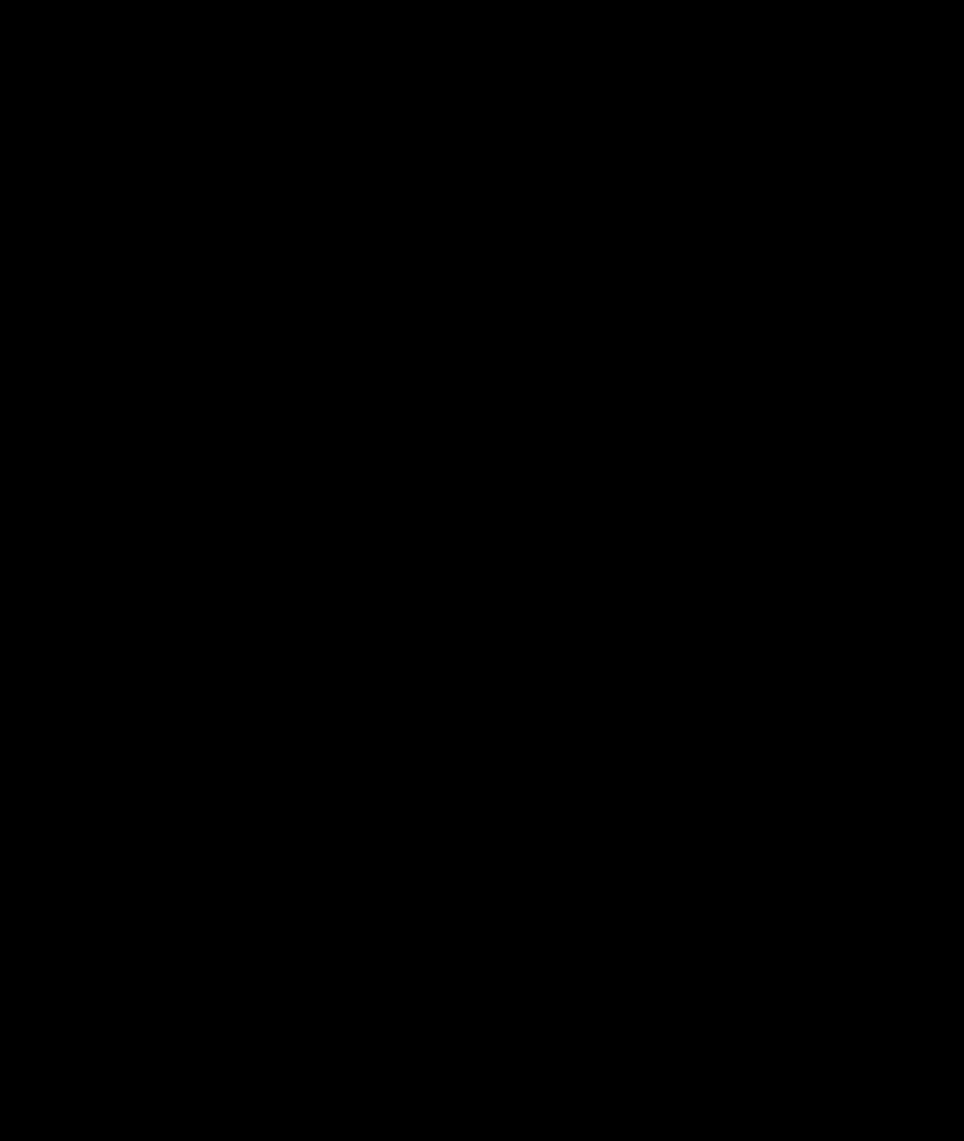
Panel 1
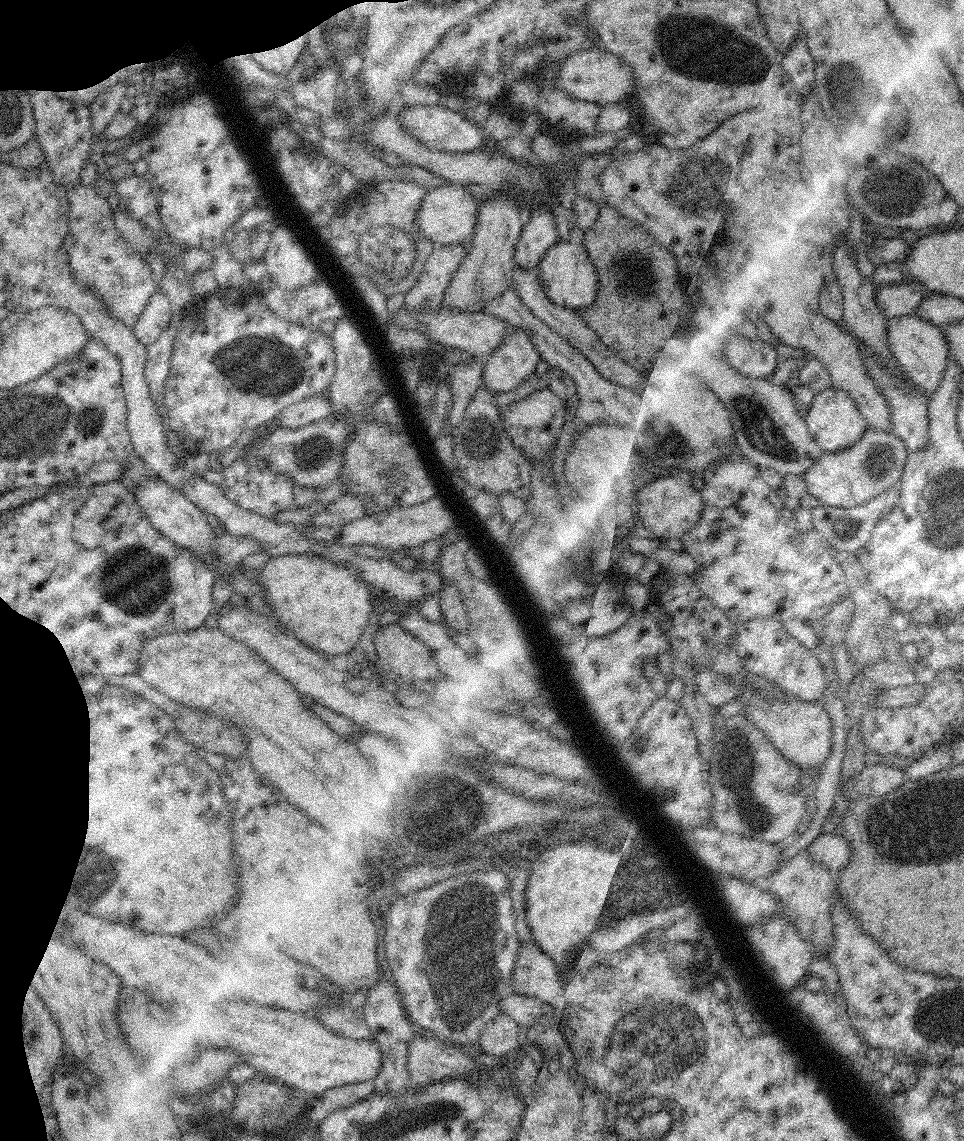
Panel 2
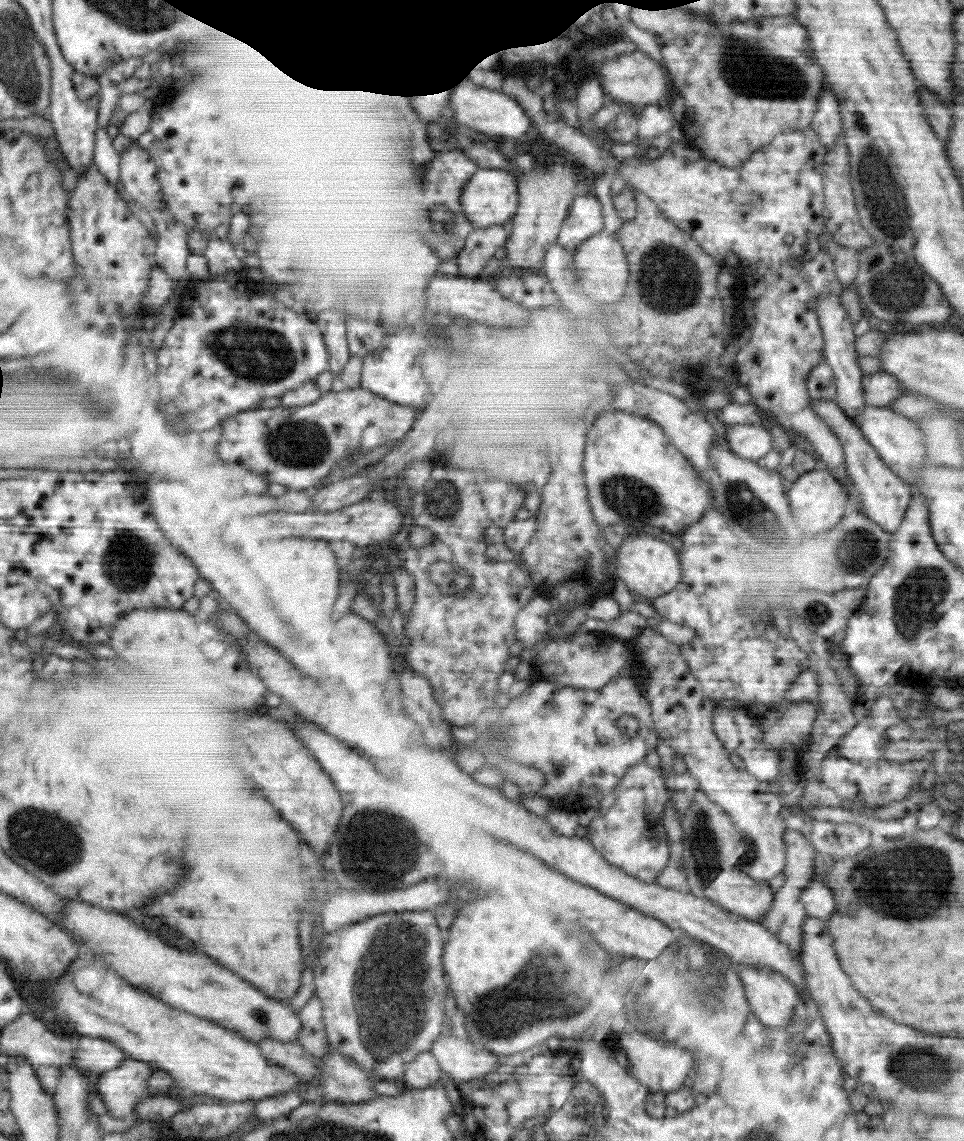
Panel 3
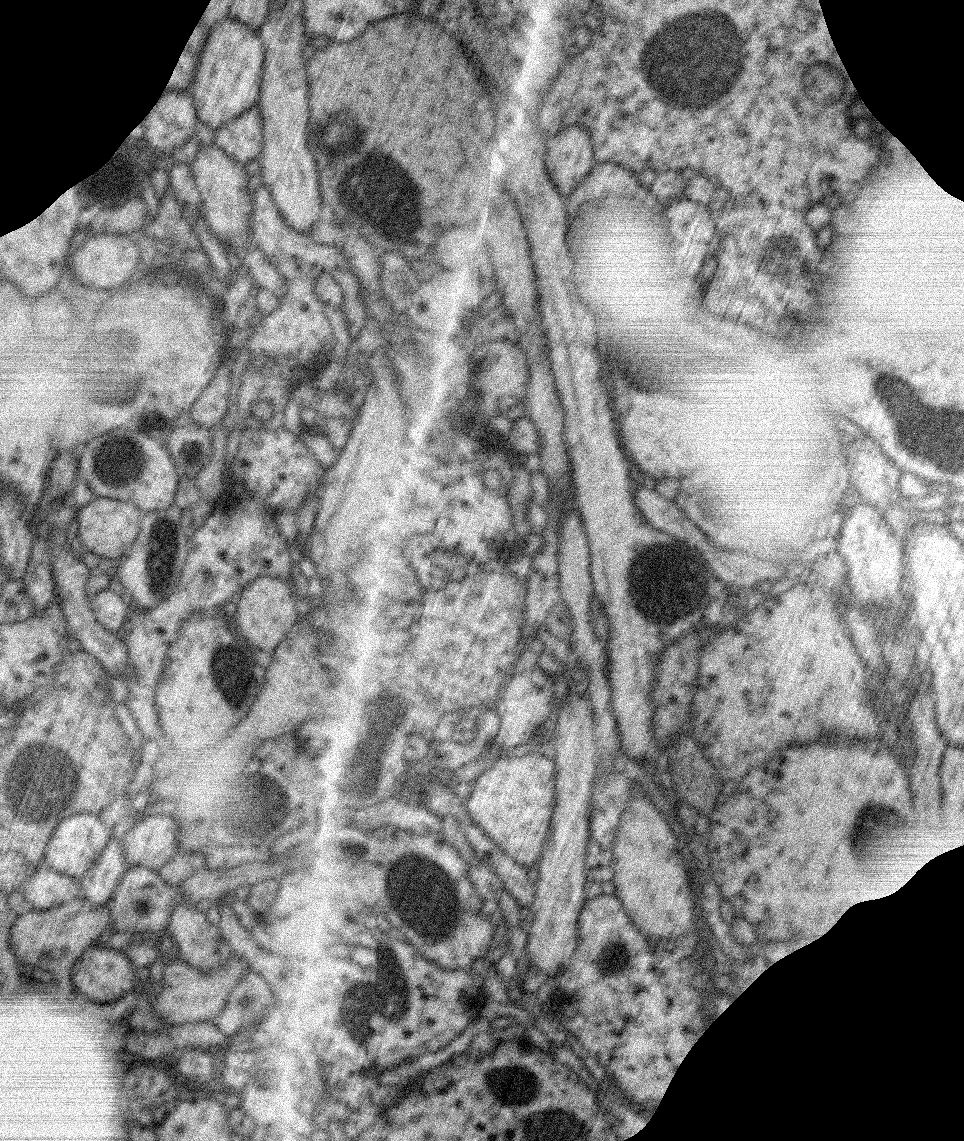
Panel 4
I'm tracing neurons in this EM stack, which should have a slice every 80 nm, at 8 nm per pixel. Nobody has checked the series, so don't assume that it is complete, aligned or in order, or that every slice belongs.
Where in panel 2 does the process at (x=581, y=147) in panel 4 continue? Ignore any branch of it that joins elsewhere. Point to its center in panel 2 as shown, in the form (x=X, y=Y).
(x=781, y=958)

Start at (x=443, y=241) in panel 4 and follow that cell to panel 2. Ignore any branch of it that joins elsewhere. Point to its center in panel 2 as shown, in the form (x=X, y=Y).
(x=833, y=849)

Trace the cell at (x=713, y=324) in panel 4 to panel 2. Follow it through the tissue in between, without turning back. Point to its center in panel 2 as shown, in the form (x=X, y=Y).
(x=527, y=1011)

